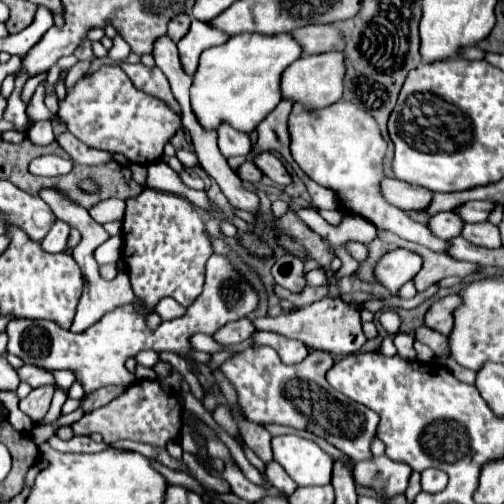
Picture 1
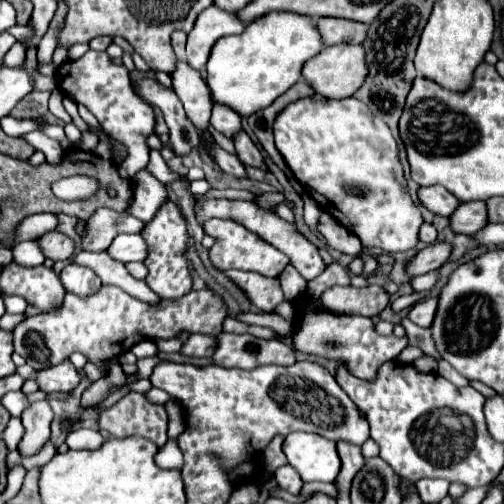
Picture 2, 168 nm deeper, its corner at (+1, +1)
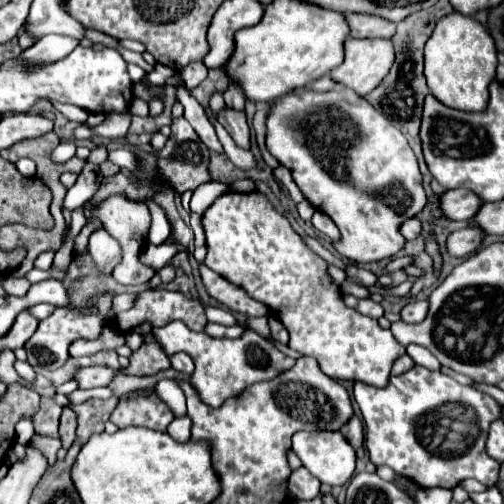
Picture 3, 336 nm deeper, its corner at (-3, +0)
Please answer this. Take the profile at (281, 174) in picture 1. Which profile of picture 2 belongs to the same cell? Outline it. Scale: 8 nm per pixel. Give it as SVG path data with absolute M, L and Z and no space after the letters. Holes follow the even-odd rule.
M240 131L234 139L234 145L236 145L236 155L240 157L240 161L248 167L256 167L256 169L262 169L262 171L270 171L268 165L264 163L264 157L262 153L258 151L258 147L252 143L252 139Z

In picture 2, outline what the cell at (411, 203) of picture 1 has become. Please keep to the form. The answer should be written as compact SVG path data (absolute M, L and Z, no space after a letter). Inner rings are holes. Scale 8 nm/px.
M434 185L434 187L418 187L418 199L420 203L436 213L436 215L444 215L444 217L450 217L452 211L458 207L458 199L446 191L442 185Z

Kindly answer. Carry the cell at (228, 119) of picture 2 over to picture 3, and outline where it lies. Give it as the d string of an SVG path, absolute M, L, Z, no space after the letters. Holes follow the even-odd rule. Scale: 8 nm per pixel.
M230 80L226 92L224 92L224 100L226 100L226 106L234 108L234 110L244 110L244 92L240 88L240 84L236 80Z

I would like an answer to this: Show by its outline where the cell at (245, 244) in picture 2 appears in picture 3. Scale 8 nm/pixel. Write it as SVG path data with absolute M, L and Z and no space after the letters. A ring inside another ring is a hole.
M227 192L204 212L202 225L208 248L204 264L266 304L288 330L292 350L314 356L322 372L334 380L360 380L372 386L388 382L392 362L404 356L406 348L390 330L380 328L378 320L344 304L340 286L328 274L328 264L306 246L288 218L276 212L262 192Z

